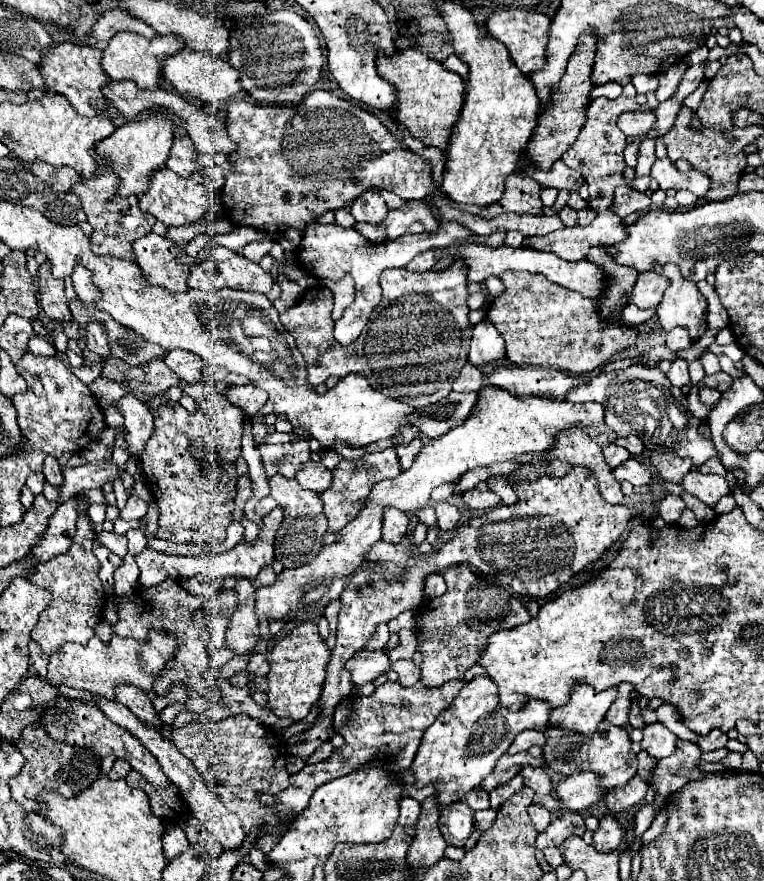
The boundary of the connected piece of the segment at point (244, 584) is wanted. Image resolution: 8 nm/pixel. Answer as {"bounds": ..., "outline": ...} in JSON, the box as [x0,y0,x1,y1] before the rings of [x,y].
{"bounds":[226,579,258,657],"outline":[[[242,579],[236,583],[236,591],[240,597],[240,609],[230,619],[230,627],[226,631],[226,647],[232,649],[236,657],[244,657],[250,655],[258,643],[258,623],[252,615],[252,599],[248,599],[252,583],[248,583],[248,579]]]}

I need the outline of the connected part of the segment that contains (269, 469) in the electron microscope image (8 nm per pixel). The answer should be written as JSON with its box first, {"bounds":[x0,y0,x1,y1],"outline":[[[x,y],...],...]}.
{"bounds":[258,433,312,479],"outline":[[[268,433],[264,443],[258,445],[258,451],[262,455],[266,475],[282,473],[292,479],[302,465],[312,461],[308,439],[302,439],[296,433]]]}

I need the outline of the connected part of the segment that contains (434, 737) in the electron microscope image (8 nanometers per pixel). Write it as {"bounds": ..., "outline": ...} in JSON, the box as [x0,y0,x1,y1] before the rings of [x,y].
{"bounds":[412,675,550,807],"outline":[[[476,675],[460,689],[454,703],[426,729],[412,763],[416,787],[424,787],[428,781],[434,781],[438,787],[440,805],[446,807],[448,803],[462,801],[494,771],[498,759],[508,751],[514,737],[526,729],[544,731],[548,727],[550,713],[550,703],[532,697],[528,697],[518,711],[500,707],[496,683],[488,677]]]}

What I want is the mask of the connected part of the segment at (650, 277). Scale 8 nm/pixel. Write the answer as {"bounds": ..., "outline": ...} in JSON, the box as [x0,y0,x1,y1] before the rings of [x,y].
{"bounds":[630,271,668,309],"outline":[[[650,271],[640,273],[634,291],[630,295],[630,303],[634,303],[640,309],[654,309],[660,303],[666,287],[668,287],[668,279],[664,279],[662,275]]]}

